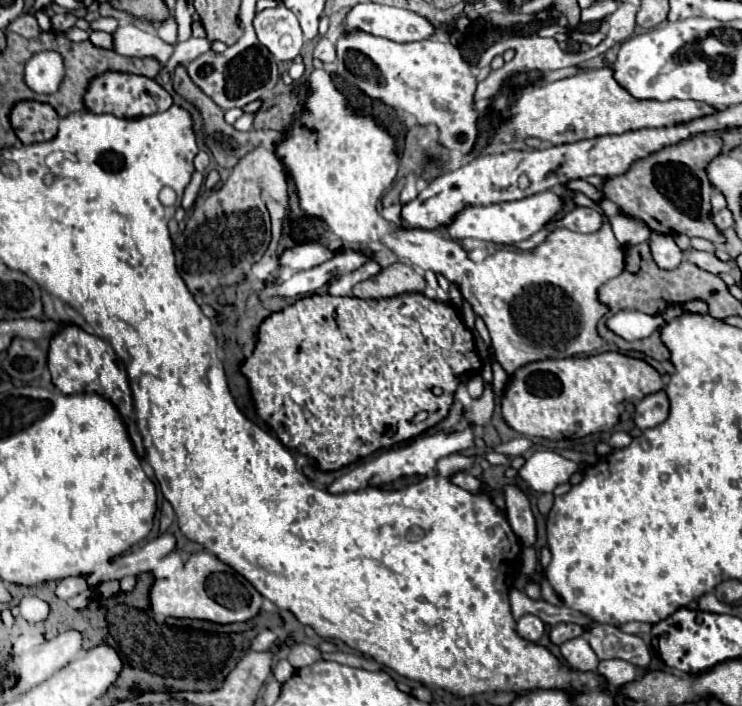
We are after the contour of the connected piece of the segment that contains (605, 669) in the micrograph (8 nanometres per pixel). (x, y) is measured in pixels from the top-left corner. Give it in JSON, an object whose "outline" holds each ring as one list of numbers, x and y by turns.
{"outline":[[601,660,597,672,607,678,607,682,615,688,635,680,635,666,625,660]]}

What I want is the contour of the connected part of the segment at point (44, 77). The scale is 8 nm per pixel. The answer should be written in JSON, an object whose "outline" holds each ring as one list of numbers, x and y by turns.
{"outline":[[39,52,25,64,25,82,39,94,53,94,63,80,63,58,57,52]]}

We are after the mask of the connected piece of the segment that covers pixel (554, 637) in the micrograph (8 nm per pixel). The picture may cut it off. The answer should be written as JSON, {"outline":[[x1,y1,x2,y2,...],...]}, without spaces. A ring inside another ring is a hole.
{"outline":[[557,624,553,630,551,630,551,642,553,644,563,644,571,638,577,638,577,636,583,636,585,634,585,628,579,626,579,624]]}

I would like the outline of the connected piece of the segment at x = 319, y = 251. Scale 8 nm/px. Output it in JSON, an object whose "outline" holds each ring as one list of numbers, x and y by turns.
{"outline":[[301,244,291,250,285,250,285,254,279,258,279,264,293,270,311,270,313,266,319,266,327,260,331,260,337,252,329,250,325,244]]}

